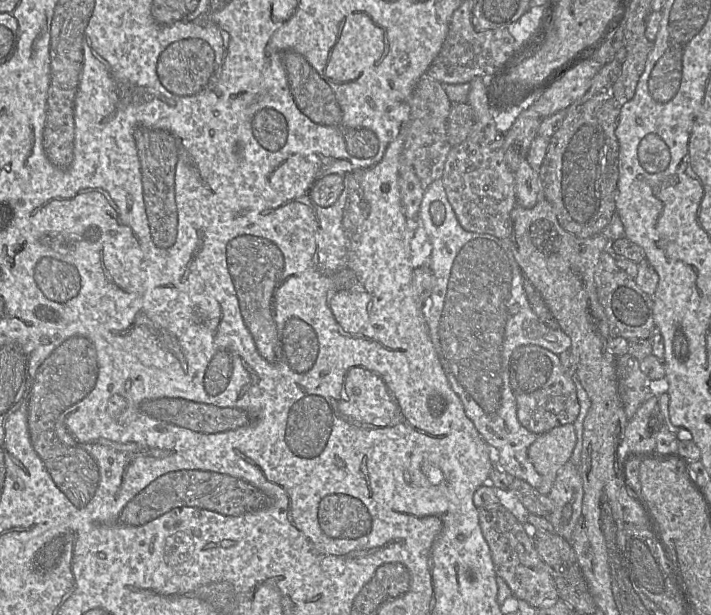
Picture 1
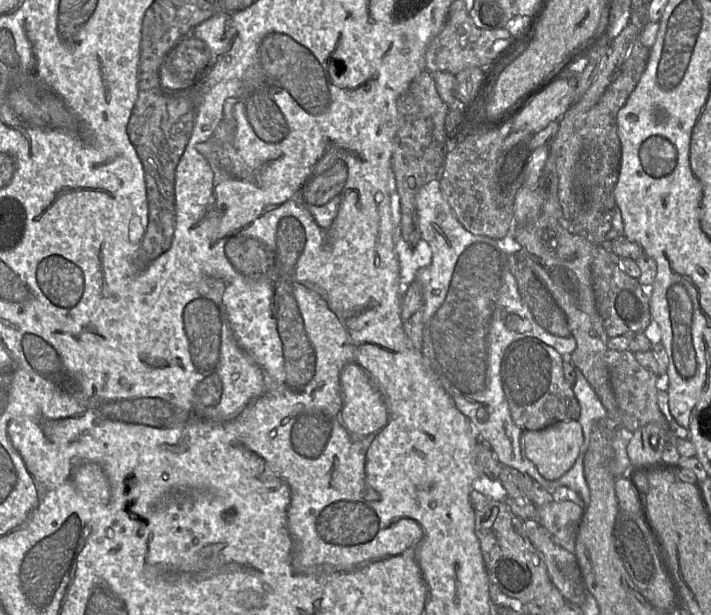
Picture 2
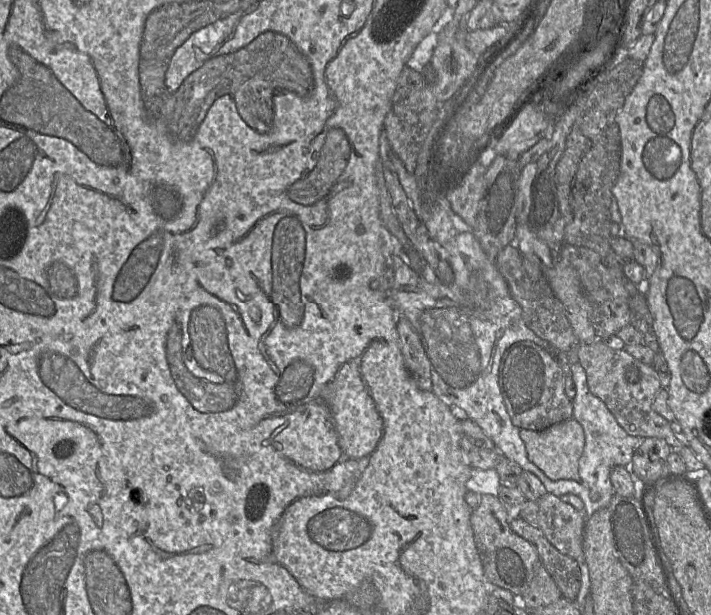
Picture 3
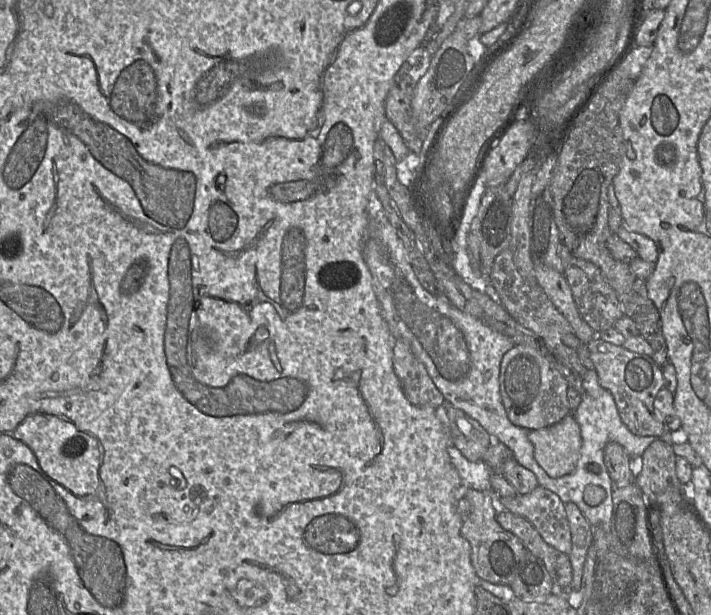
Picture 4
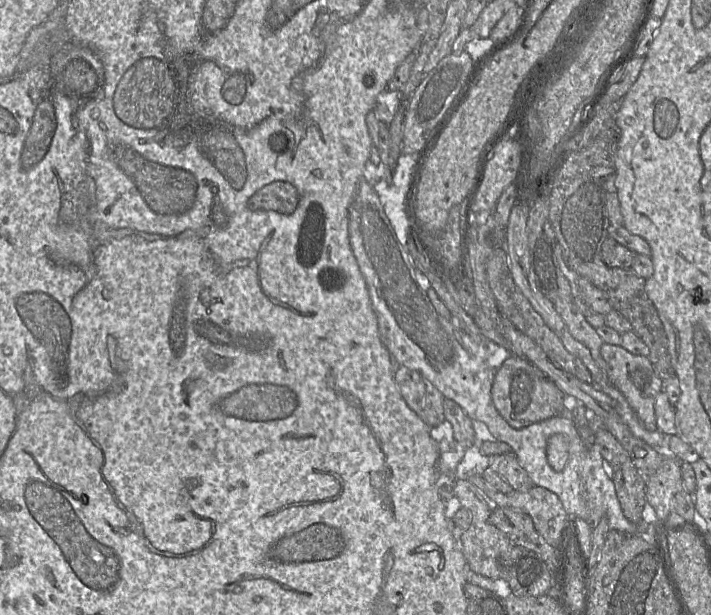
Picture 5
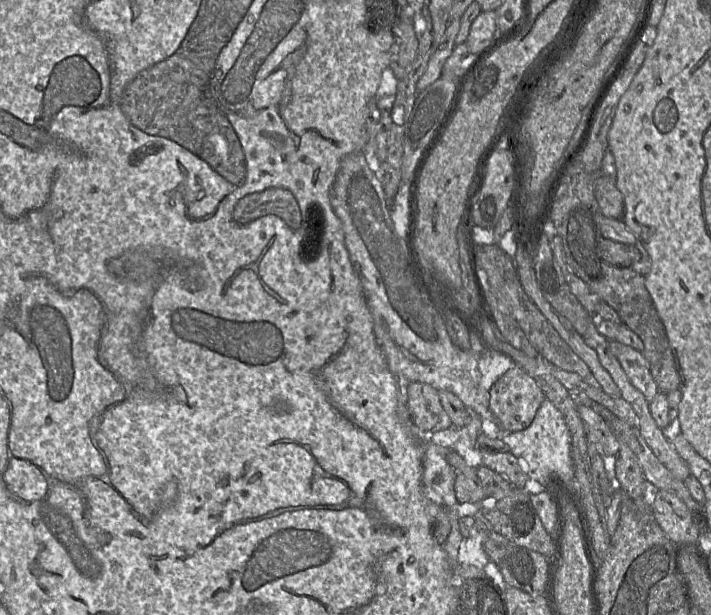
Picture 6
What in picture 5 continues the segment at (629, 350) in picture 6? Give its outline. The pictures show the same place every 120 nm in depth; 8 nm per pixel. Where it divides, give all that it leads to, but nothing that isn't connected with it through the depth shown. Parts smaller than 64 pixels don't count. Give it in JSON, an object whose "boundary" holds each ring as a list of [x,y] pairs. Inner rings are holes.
{"boundary":[[[603,343],[600,352],[608,366],[610,384],[622,393],[644,428],[656,431],[654,405],[657,395],[663,391],[664,381],[656,374],[648,357],[635,355],[622,346],[606,343]]]}

